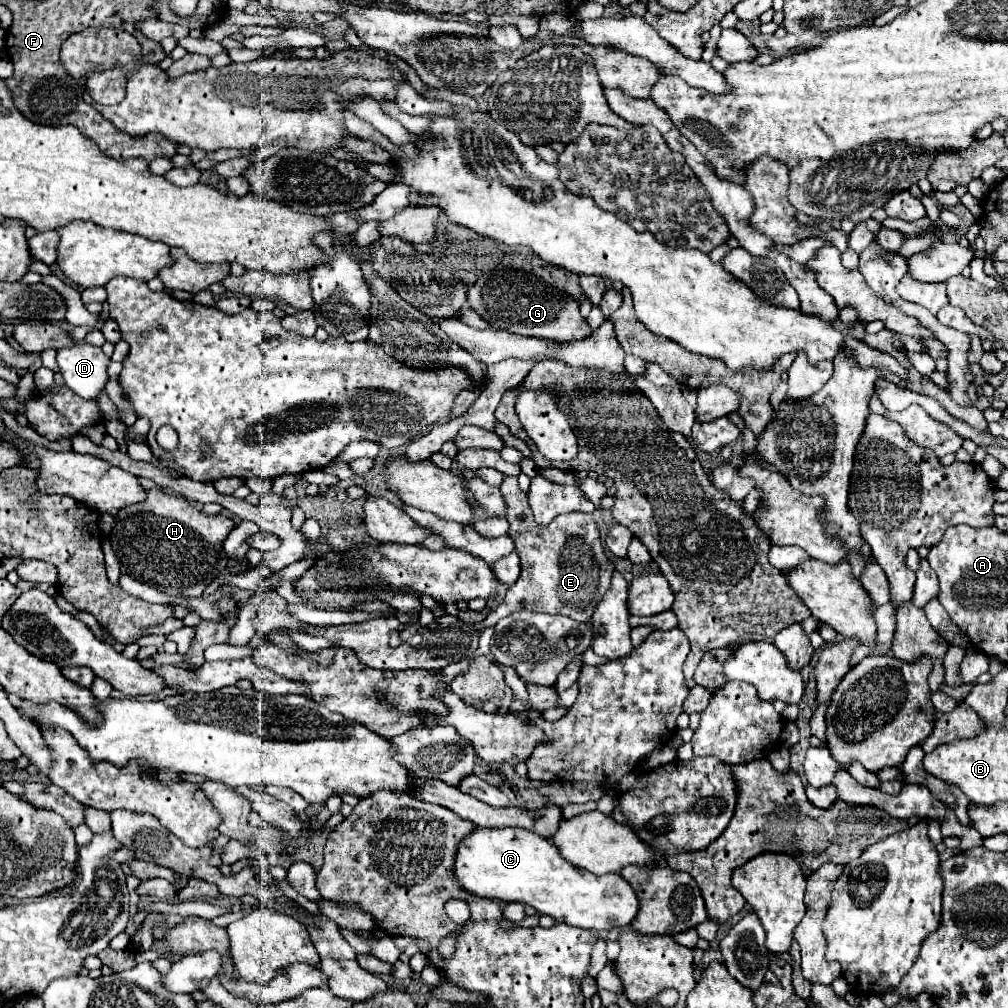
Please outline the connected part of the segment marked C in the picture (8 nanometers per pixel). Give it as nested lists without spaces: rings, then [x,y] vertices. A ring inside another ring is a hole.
[[[474,828],[458,844],[454,858],[454,878],[462,890],[474,896],[492,898],[500,902],[528,904],[534,906],[540,914],[552,916],[556,922],[566,922],[570,926],[596,932],[626,926],[638,914],[638,898],[632,886],[620,874],[594,876],[582,868],[576,868],[562,858],[558,848],[548,838],[540,838],[538,834],[522,828]]]

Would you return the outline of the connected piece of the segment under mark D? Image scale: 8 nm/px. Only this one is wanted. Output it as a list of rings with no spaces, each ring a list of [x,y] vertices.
[[[78,342],[72,348],[58,350],[58,366],[66,386],[84,400],[98,400],[108,382],[106,368],[110,358],[102,348]]]

